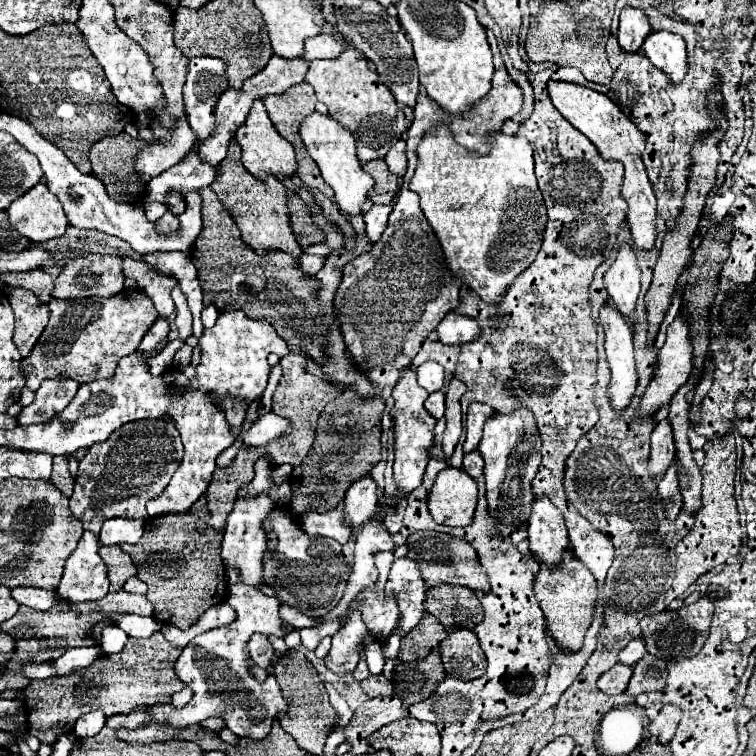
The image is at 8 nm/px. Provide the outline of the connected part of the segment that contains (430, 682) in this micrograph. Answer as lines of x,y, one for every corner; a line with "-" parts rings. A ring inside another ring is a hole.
438,648
430,652
430,656
420,658
416,662
396,662
392,684
394,692
402,698
404,706
416,704
420,700
426,700
438,686
440,680
444,680
446,672
440,660

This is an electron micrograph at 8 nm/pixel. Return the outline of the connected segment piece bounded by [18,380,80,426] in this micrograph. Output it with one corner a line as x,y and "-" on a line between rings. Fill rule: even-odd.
44,380
36,390
34,402
22,408
18,424
28,426
52,420
70,404
78,386
80,384
76,380

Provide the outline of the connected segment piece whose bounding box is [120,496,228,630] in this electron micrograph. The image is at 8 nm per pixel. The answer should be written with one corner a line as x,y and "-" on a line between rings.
204,496
194,504
194,510
192,513
148,518
140,542
120,546
132,556
132,562
138,568
136,576
148,586
146,598
154,604
154,618
182,630
196,624
210,606
222,604
228,592
228,582
224,576
226,568
220,558
222,534
210,526
206,526
202,532
196,528
198,519
208,518

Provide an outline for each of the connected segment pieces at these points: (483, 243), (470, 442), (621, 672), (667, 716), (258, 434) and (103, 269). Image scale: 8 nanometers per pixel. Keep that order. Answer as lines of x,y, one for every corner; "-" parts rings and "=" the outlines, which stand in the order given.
448,128
432,130
418,146
420,164
410,180
410,190
420,196
422,212
444,248
448,270
456,274
462,286
476,292
488,304
500,302
512,280
536,260
546,226
546,206
536,186
532,146
522,136
506,136
502,132
496,134
492,144
492,152
480,156
456,144
=
472,404
466,414
466,442
464,442
464,454
478,448
478,442
482,438
482,428
488,418
494,416
494,410
486,404
=
616,664
612,670
604,672
604,676
600,676
598,680
598,688
604,694
622,694
628,686
628,680
632,676
632,666
624,666
624,664
=
664,706
660,710
658,718
650,722
650,726
648,726
650,734
656,736
656,740
660,744
668,744
672,740
674,732
676,732
676,726
680,722
680,714
682,714
680,708
676,708
676,706
=
268,412
268,414
262,414
252,424
252,428
244,434
244,444
246,446
266,446
272,440
280,440
290,430
292,430
292,422
288,422
286,418
274,412
=
82,254
64,266
56,284
54,298
110,298
124,288
122,258
112,254

